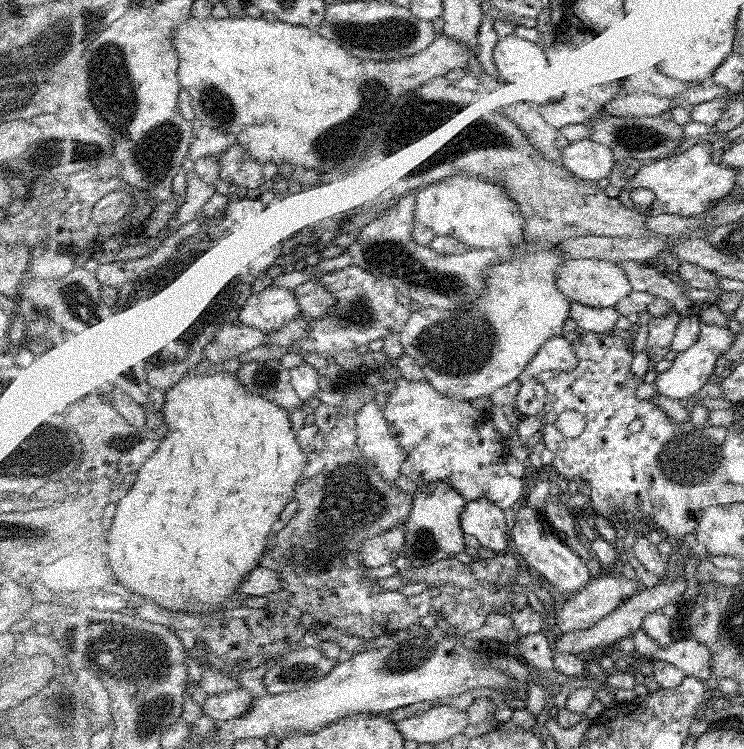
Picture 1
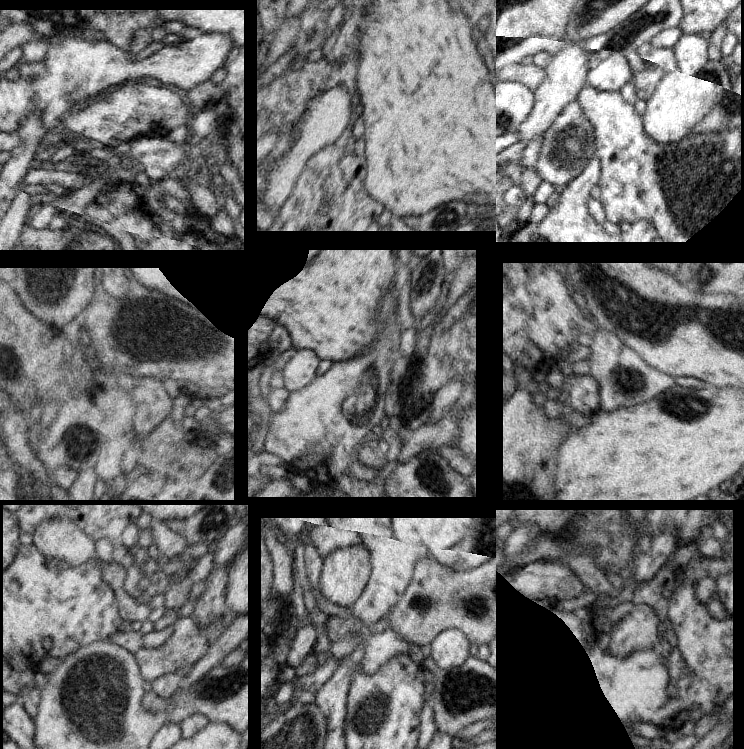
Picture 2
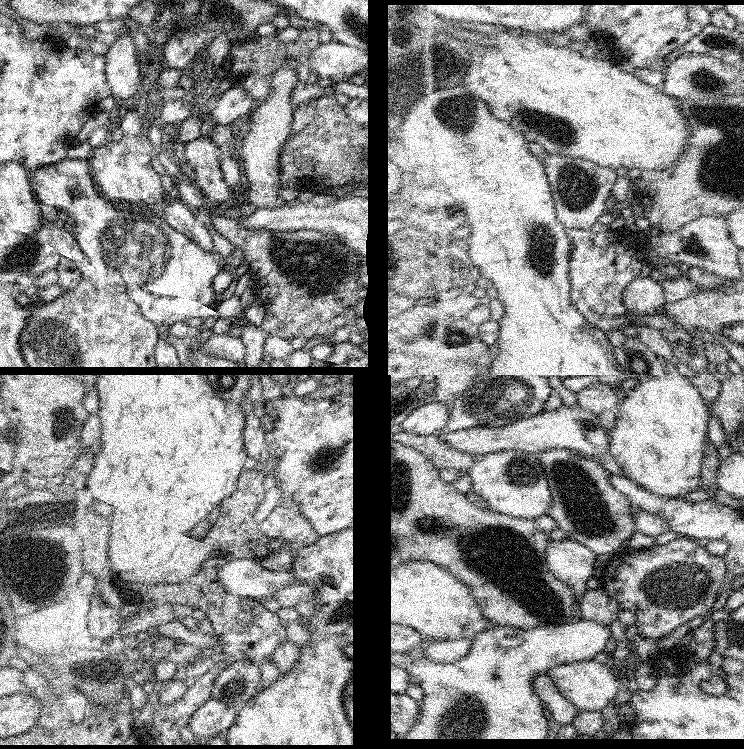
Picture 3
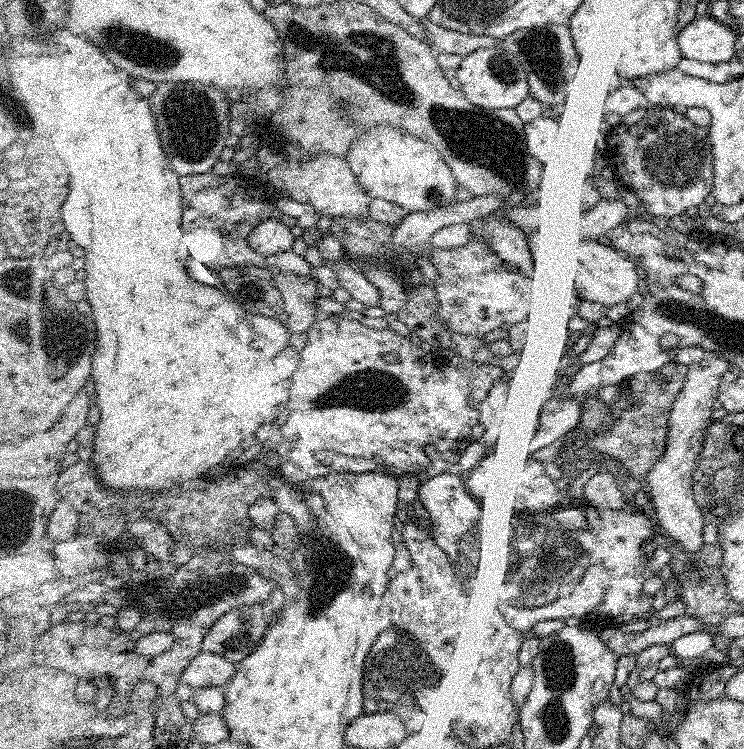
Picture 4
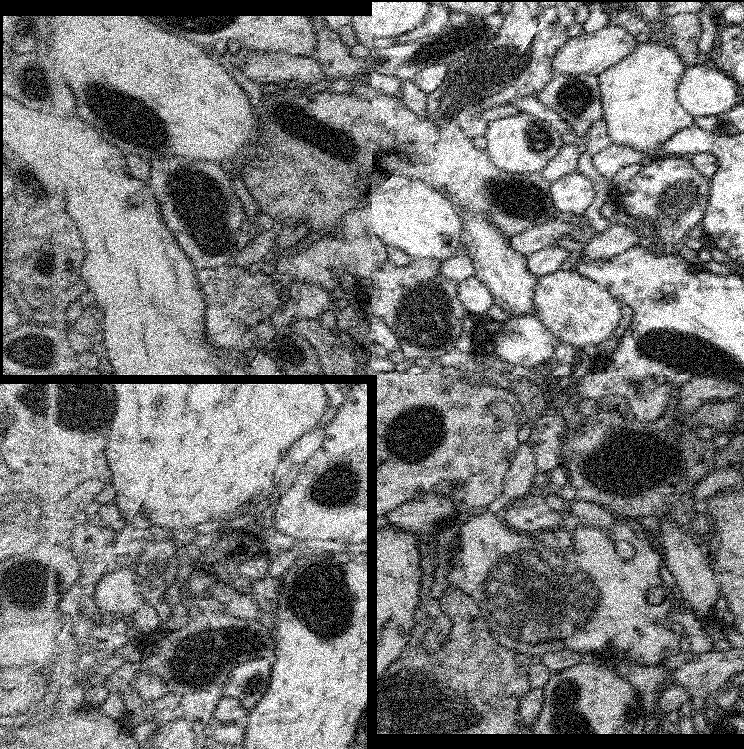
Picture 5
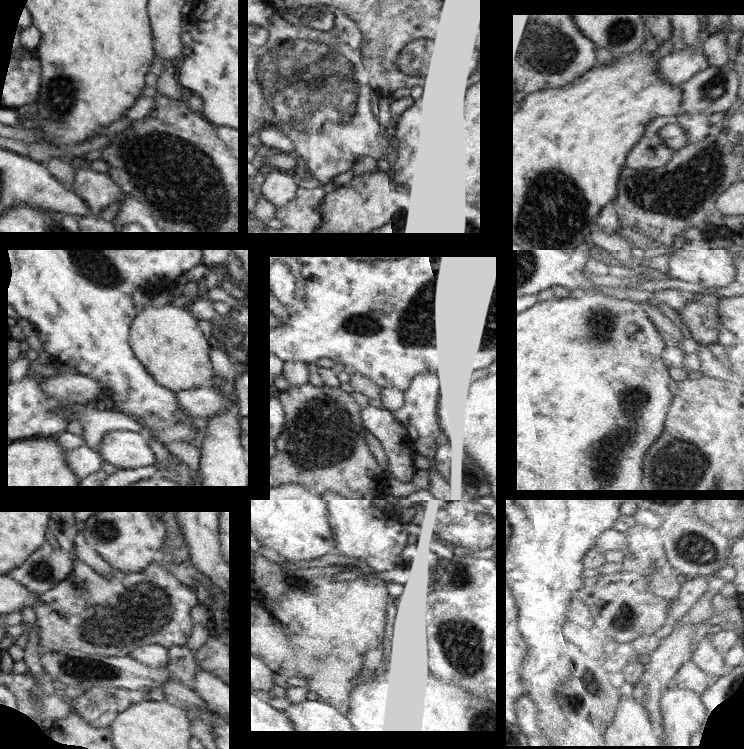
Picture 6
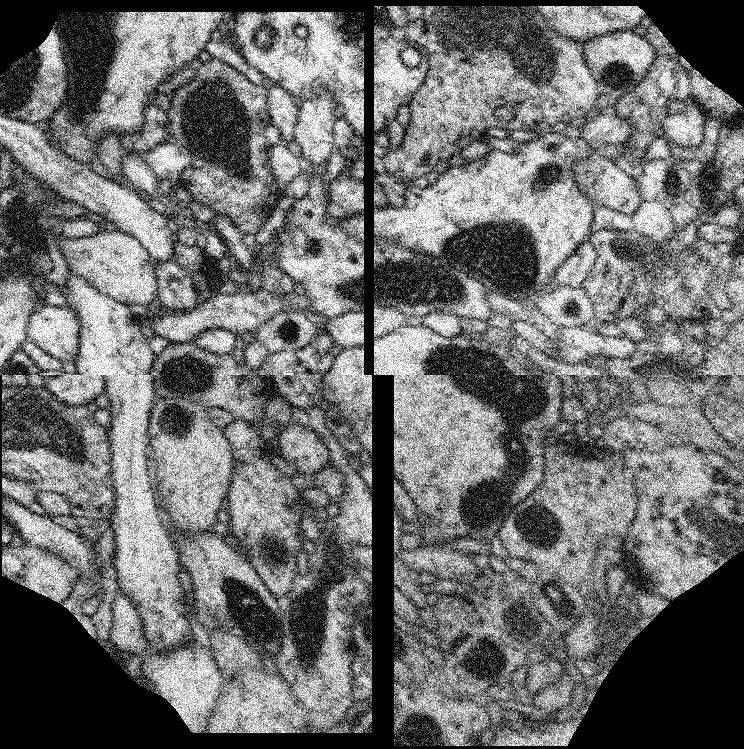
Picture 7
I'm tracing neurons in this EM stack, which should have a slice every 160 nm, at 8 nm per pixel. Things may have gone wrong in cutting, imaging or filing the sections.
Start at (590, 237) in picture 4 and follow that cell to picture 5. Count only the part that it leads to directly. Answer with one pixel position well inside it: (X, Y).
(618, 240)

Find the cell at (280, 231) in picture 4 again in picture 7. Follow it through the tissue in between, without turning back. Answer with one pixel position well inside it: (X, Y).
(300, 444)

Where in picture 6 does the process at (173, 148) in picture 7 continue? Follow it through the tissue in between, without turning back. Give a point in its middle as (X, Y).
(52, 268)

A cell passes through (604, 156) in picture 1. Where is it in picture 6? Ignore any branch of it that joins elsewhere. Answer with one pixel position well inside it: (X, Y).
(121, 448)

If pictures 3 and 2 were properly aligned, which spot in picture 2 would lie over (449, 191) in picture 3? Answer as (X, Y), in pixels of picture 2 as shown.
(721, 284)

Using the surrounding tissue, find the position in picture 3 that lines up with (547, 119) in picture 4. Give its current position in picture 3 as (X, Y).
(574, 543)

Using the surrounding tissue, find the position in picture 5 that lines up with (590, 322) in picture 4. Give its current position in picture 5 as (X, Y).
(576, 359)

